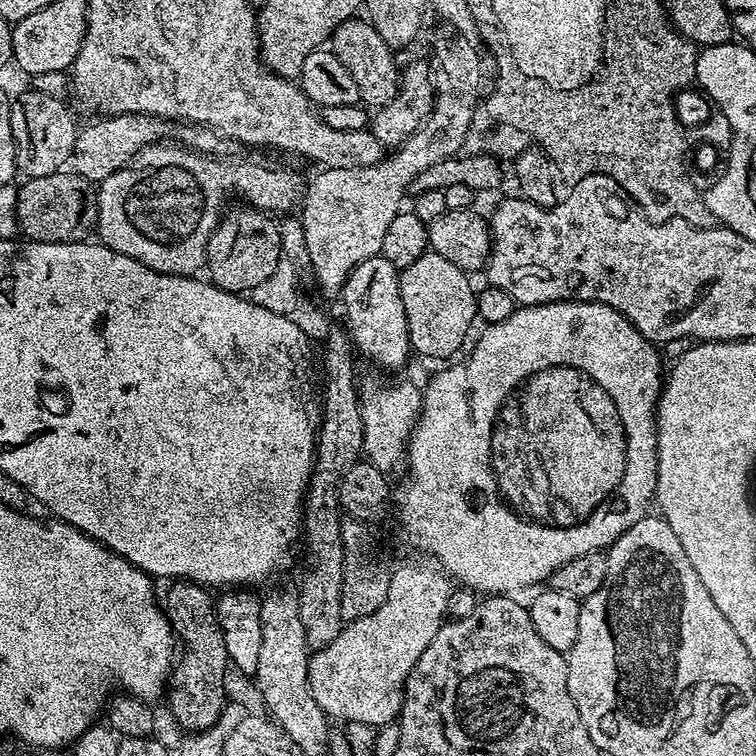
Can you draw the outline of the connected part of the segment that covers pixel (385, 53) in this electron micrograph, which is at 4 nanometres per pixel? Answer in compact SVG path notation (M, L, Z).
M353 18L342 22L342 26L332 32L330 44L338 62L350 70L350 78L354 78L354 86L358 86L360 99L369 109L385 108L396 97L402 72L399 67L396 69L396 60L392 57L395 56L394 50L367 19Z

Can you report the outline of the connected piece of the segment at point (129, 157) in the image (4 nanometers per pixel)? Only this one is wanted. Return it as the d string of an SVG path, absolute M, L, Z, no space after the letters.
M116 115L110 117L103 117L97 119L98 122L84 127L77 133L75 140L75 150L73 152L72 166L73 169L79 173L80 176L86 178L93 184L99 184L108 178L111 174L118 170L127 167L132 163L137 155L139 155L142 148L148 147L151 144L157 143L160 136L158 136L158 126L160 126L159 119L154 116L146 115Z

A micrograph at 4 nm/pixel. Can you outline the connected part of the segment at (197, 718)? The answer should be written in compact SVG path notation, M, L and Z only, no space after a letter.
M182 579L173 580L167 586L168 593L165 596L163 593L162 607L173 632L176 633L177 641L182 645L182 651L179 653L178 662L172 665L170 679L166 685L166 701L168 700L168 708L172 711L173 718L185 728L186 733L193 734L214 726L223 712L226 703L224 675L230 672L226 642L222 642L222 630L218 626L216 601L213 593L205 585Z

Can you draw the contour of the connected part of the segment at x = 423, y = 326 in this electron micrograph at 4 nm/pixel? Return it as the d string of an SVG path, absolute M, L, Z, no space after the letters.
M431 250L400 272L402 307L406 309L406 326L415 355L428 360L444 360L440 362L451 361L457 355L455 352L463 346L472 323L478 320L476 292L468 280L471 280L469 273Z

